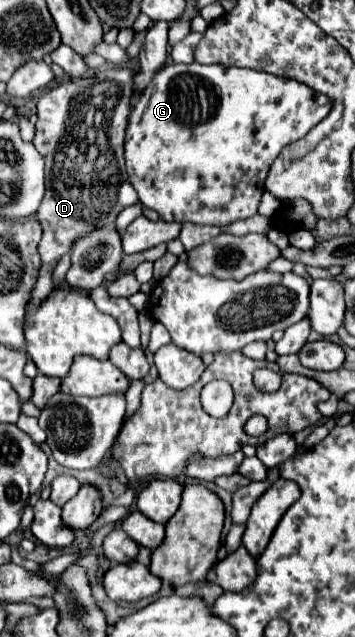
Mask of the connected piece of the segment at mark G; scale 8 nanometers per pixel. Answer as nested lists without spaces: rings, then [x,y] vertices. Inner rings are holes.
[[[197,62],[191,64],[165,64],[159,68],[159,72],[153,76],[153,80],[147,84],[147,88],[137,96],[137,102],[133,104],[133,110],[129,114],[129,124],[127,124],[127,136],[125,136],[125,166],[127,166],[127,176],[131,186],[139,194],[139,202],[145,208],[151,208],[159,214],[161,220],[165,222],[191,222],[191,224],[209,224],[209,226],[223,226],[231,224],[235,220],[249,218],[257,214],[257,206],[263,194],[263,182],[265,176],[273,164],[273,160],[279,156],[281,148],[303,138],[315,124],[319,124],[331,110],[331,100],[315,90],[311,90],[305,84],[299,84],[297,80],[289,78],[279,78],[271,76],[265,72],[257,70],[247,70],[247,68],[225,68],[225,66],[203,66]]]

